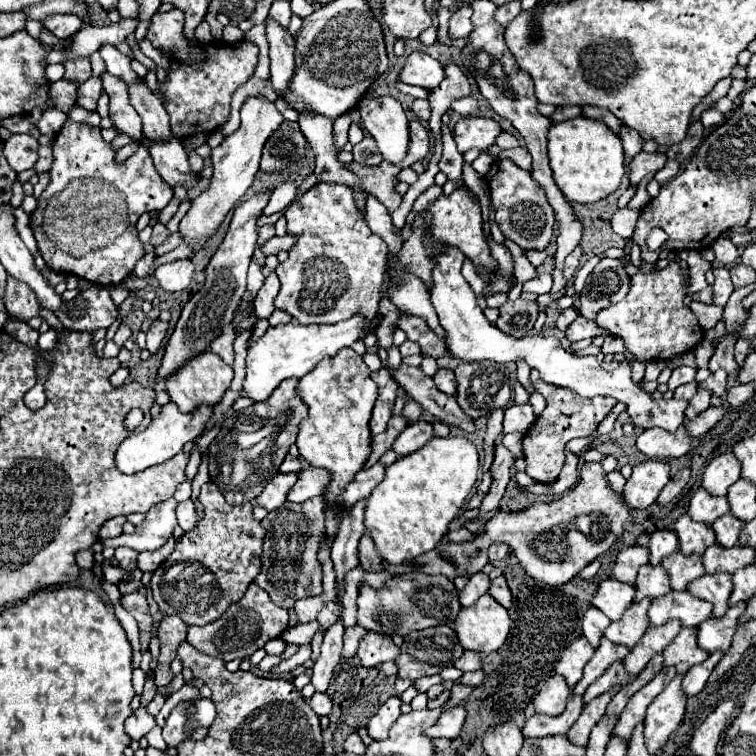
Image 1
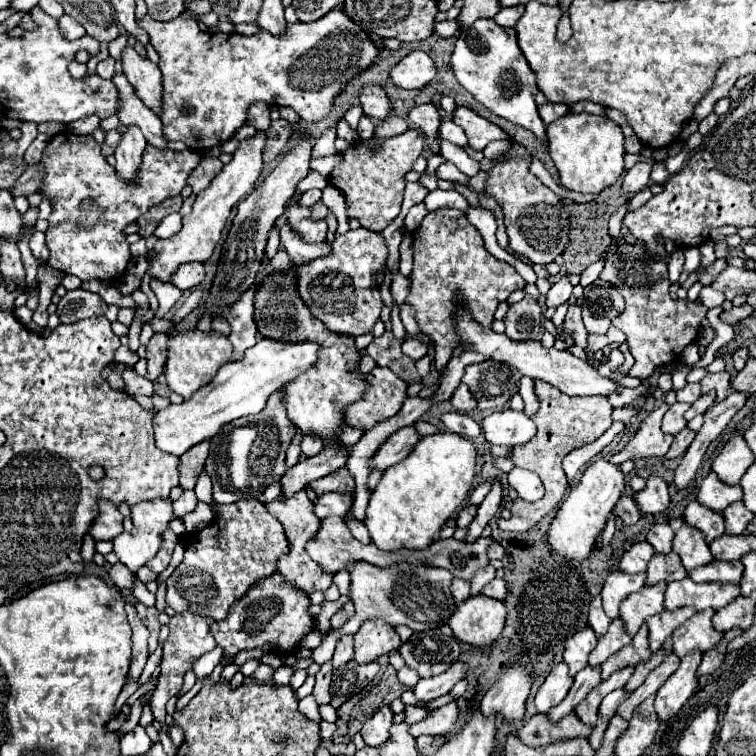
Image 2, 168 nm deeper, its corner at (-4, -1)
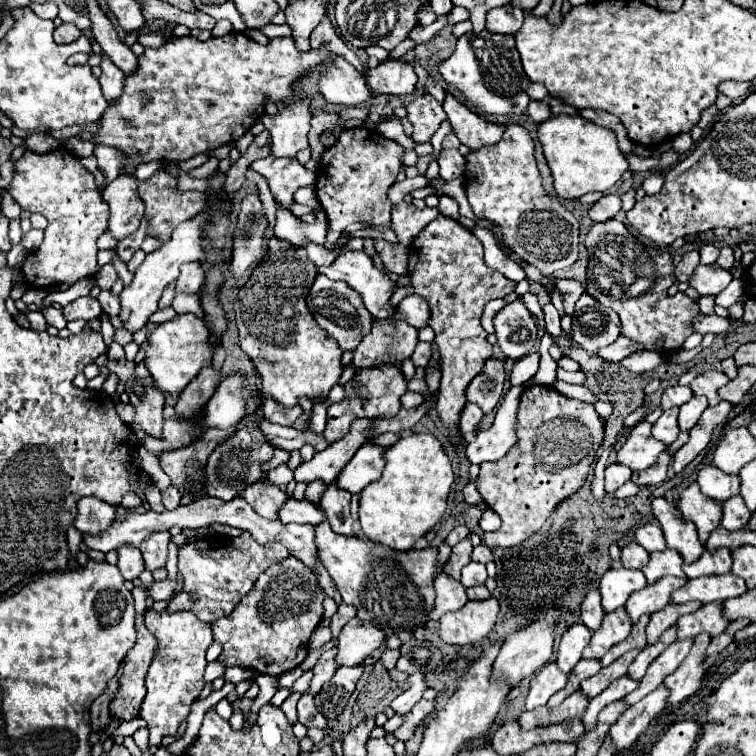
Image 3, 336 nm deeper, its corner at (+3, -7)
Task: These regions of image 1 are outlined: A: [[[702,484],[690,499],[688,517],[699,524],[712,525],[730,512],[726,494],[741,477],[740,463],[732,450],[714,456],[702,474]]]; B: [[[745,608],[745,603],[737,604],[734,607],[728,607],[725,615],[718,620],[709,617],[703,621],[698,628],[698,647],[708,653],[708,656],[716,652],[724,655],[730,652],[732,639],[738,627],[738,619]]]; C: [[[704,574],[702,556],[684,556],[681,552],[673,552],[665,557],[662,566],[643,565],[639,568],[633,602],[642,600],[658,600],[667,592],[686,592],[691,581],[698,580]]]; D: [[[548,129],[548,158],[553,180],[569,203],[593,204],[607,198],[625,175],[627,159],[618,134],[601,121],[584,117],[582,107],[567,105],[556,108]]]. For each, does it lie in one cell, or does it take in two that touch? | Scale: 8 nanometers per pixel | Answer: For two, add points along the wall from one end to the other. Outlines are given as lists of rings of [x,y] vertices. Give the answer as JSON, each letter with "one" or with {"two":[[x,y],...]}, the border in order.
{"A":{"two":[[701,485],[712,495],[725,496]]},"B":"one","C":{"two":[[662,565],[663,570],[667,574],[667,583],[671,589]]},"D":{"two":[[582,116],[567,120],[552,122]]}}

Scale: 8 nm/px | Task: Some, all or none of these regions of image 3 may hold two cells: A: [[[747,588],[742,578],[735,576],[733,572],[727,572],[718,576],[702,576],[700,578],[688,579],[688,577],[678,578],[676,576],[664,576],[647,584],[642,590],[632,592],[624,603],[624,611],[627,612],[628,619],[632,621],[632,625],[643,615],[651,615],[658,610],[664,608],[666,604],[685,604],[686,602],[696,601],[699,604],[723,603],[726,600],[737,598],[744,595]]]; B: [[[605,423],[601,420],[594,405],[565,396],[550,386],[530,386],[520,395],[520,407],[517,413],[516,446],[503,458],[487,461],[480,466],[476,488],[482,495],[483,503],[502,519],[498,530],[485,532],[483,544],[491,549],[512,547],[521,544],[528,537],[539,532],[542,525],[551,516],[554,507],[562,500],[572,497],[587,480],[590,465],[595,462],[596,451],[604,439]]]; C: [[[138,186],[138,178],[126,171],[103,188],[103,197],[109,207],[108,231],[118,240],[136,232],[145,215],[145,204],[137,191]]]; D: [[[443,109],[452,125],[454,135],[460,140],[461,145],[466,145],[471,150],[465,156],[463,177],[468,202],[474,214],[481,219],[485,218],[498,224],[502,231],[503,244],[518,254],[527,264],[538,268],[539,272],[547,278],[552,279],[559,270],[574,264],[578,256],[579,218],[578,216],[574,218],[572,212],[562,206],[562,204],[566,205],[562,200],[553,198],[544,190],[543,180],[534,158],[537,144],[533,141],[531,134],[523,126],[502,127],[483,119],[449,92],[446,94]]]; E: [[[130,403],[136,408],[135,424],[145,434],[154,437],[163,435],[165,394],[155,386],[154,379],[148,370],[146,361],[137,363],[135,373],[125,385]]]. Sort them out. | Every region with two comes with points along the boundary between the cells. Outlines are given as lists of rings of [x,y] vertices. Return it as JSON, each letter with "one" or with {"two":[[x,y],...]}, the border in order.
{"A":{"two":[[689,579],[670,594],[670,602]]},"B":"one","C":"one","D":{"two":[[505,127],[496,143],[475,148],[471,151]]},"E":"one"}

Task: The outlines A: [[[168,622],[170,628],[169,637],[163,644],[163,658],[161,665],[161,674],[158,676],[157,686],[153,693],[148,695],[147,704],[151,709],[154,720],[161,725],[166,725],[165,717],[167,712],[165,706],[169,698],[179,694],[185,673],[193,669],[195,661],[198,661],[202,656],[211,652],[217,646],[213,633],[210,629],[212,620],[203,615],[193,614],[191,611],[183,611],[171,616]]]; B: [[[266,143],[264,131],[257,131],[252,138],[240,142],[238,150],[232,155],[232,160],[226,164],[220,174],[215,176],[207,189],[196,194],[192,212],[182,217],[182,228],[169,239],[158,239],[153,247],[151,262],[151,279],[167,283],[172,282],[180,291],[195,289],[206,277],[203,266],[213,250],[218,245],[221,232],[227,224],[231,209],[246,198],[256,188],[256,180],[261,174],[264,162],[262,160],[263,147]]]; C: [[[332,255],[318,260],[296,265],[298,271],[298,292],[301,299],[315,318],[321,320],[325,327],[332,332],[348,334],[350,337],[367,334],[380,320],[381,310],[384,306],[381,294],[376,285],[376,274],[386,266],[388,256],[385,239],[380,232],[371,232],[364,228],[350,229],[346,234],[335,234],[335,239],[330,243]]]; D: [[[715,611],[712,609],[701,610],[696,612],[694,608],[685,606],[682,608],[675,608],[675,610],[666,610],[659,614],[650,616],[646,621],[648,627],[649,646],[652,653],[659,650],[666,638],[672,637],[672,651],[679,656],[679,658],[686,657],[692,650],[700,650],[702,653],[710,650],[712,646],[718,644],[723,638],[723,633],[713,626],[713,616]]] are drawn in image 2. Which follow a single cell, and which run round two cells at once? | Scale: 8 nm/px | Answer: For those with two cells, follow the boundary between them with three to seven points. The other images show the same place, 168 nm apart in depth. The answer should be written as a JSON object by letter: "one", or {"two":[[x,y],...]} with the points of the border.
{"A":"one","B":{"two":[[202,263],[200,261],[183,263],[174,272],[171,277],[172,281]]},"C":"one","D":{"two":[[696,612],[683,621],[672,632],[672,636]]}}

